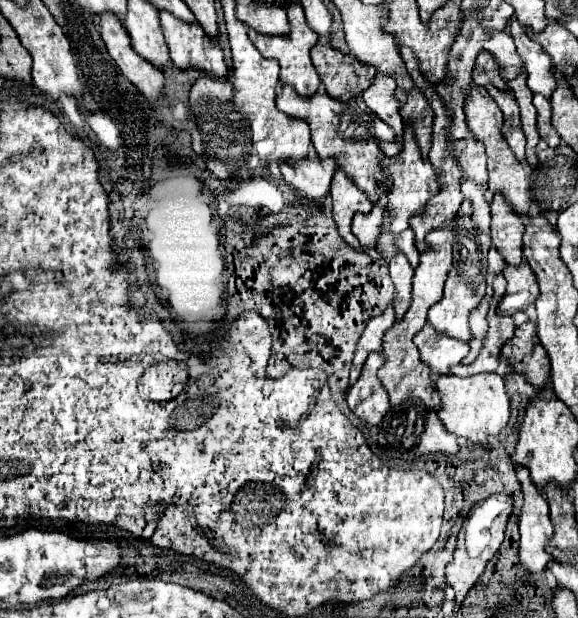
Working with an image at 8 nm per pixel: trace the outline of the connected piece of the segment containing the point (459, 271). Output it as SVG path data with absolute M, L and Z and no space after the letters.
M464 200L462 206L460 206L460 224L458 224L458 230L454 234L454 262L452 262L452 268L448 272L448 280L444 284L444 298L434 304L428 312L428 322L442 330L444 334L448 336L454 336L454 338L460 338L464 342L470 340L470 330L468 330L468 314L472 308L476 308L480 304L480 300L484 298L484 292L486 292L486 254L488 250L492 248L492 242L490 242L490 236L480 232L476 228L476 224L472 222L472 202L470 200Z

